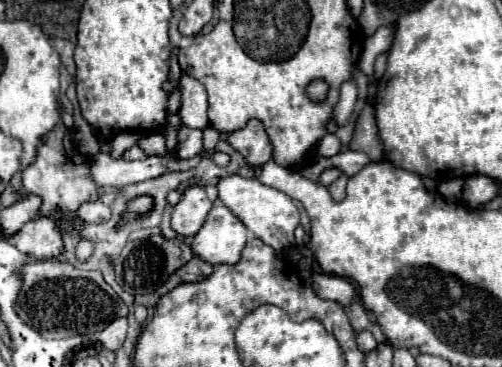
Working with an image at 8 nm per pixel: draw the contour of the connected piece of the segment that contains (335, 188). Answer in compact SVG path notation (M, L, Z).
M341 174L341 176L329 186L329 192L331 192L331 196L333 196L335 202L341 202L341 200L345 198L345 184L347 184L347 176Z

